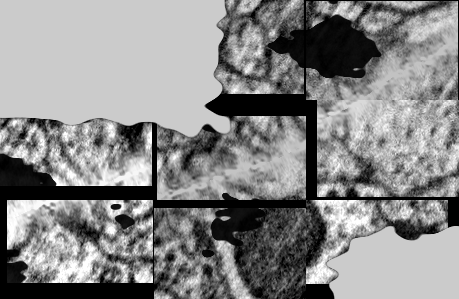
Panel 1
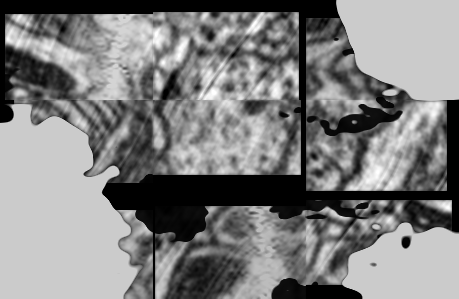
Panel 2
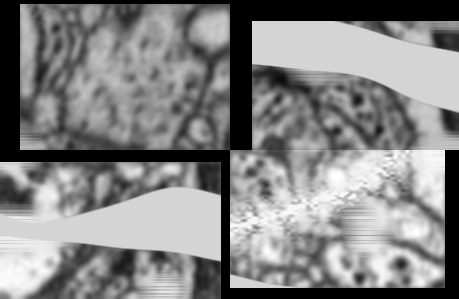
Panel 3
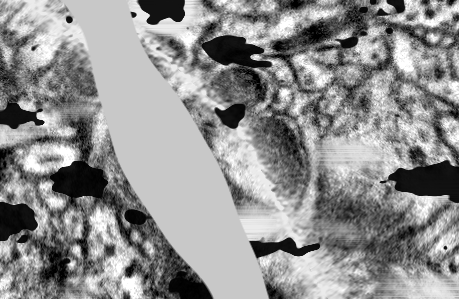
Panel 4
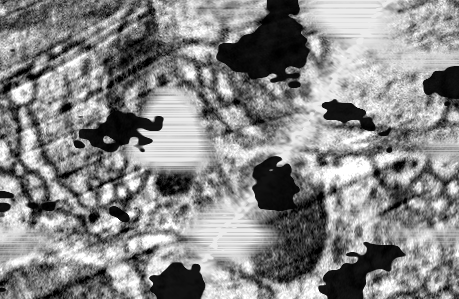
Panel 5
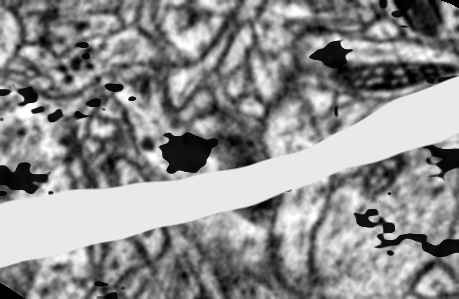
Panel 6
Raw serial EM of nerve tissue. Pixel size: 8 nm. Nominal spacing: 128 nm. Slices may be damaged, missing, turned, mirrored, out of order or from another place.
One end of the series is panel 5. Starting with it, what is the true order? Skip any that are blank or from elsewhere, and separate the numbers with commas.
5, 1, 3, 6, 2, 4

